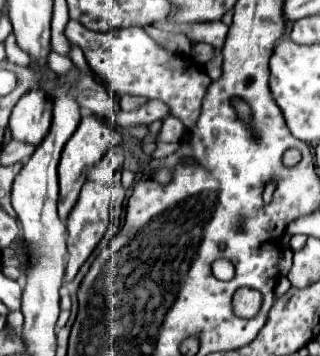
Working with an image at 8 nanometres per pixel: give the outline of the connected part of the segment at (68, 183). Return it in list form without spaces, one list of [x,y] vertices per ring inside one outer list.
[[[88,114],[86,118],[80,120],[76,132],[72,134],[72,138],[66,142],[66,146],[62,150],[62,158],[60,158],[60,166],[58,166],[58,182],[60,182],[58,216],[62,222],[66,222],[68,214],[72,212],[74,204],[78,202],[78,196],[80,196],[80,190],[86,182],[88,170],[92,166],[96,166],[112,146],[120,146],[120,144],[122,144],[122,134],[116,128],[110,128],[102,118]]]

